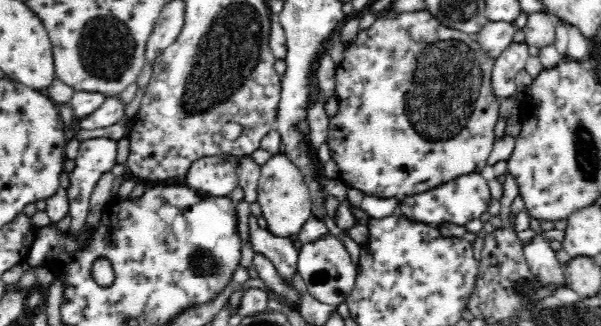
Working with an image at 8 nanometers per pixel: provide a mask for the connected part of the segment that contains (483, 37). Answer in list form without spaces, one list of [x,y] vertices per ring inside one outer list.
[[[490,21],[473,39],[480,45],[484,54],[494,60],[513,43],[516,25],[504,21]]]

